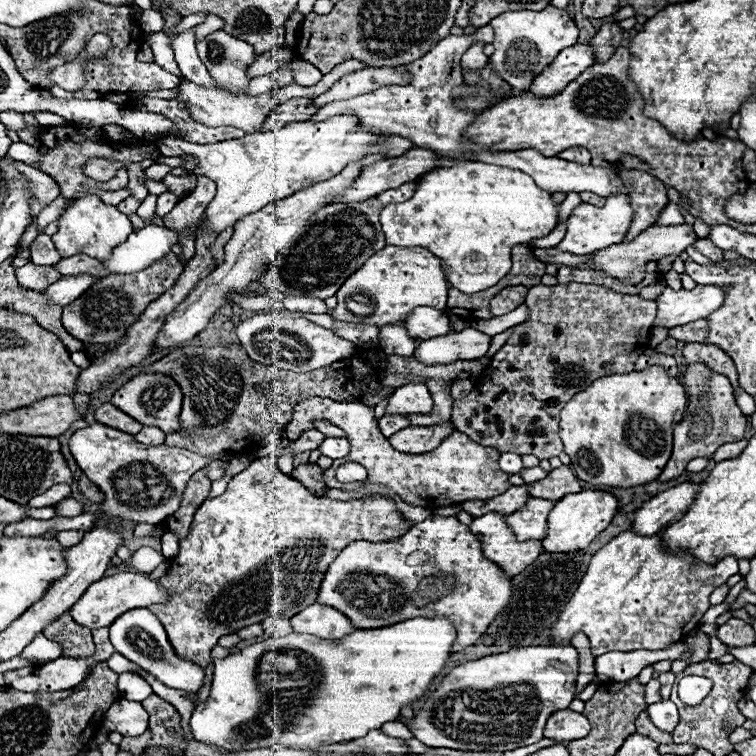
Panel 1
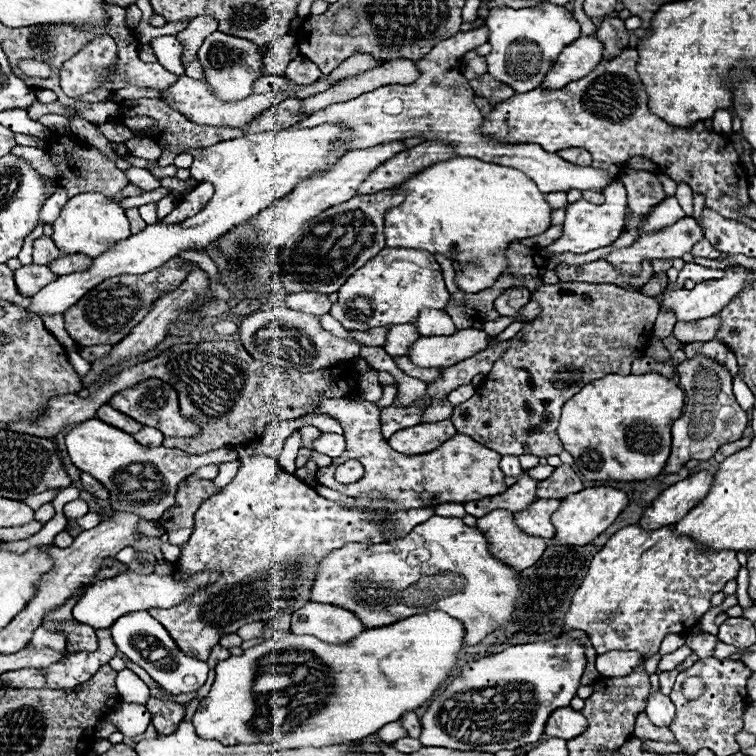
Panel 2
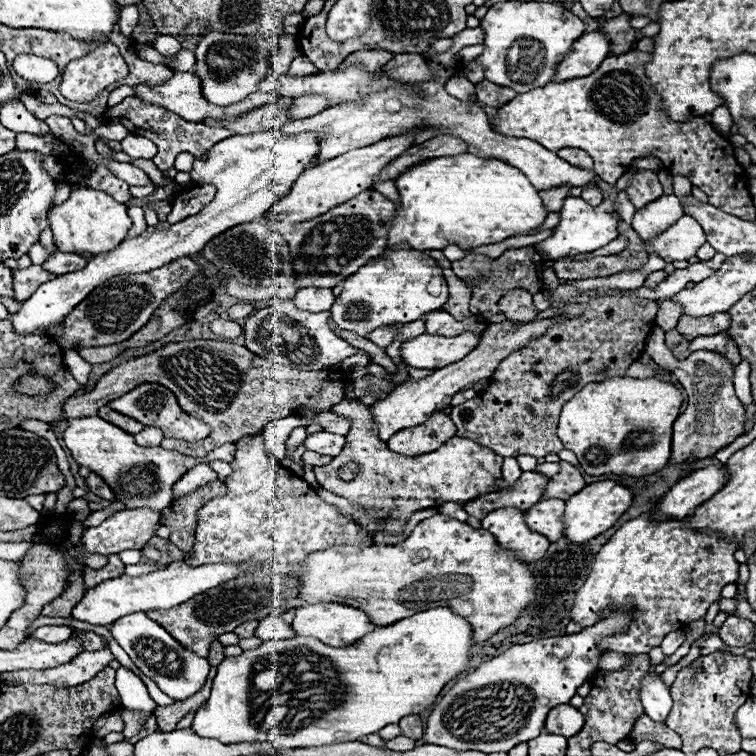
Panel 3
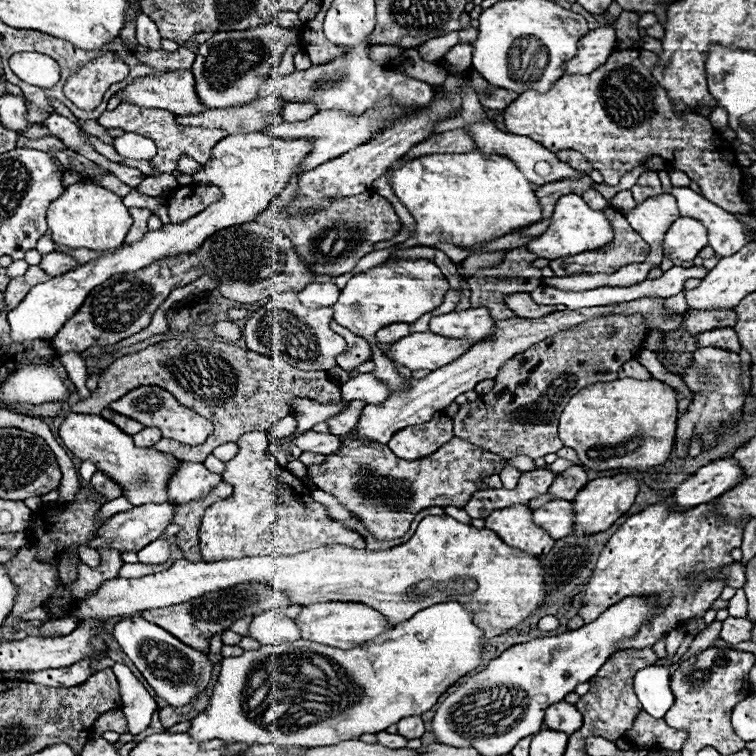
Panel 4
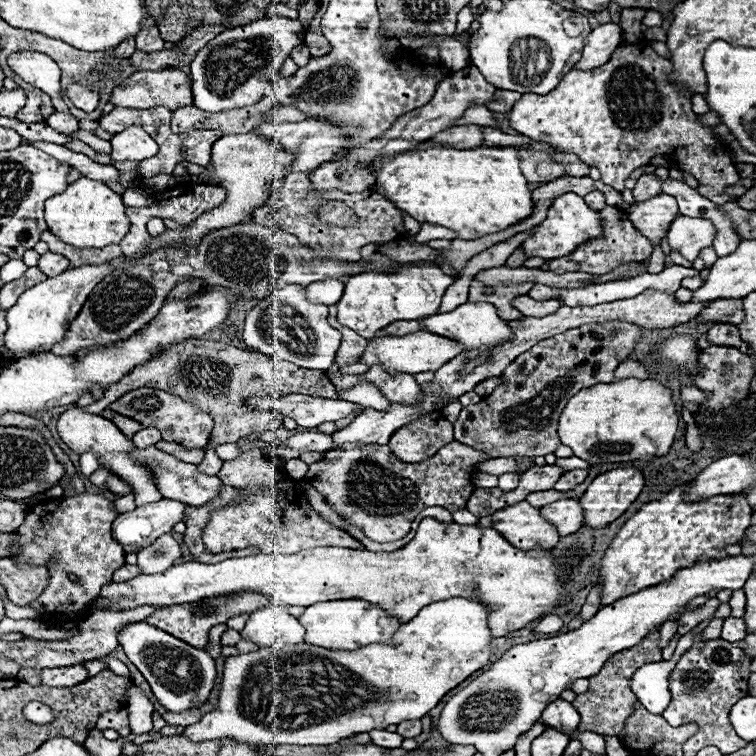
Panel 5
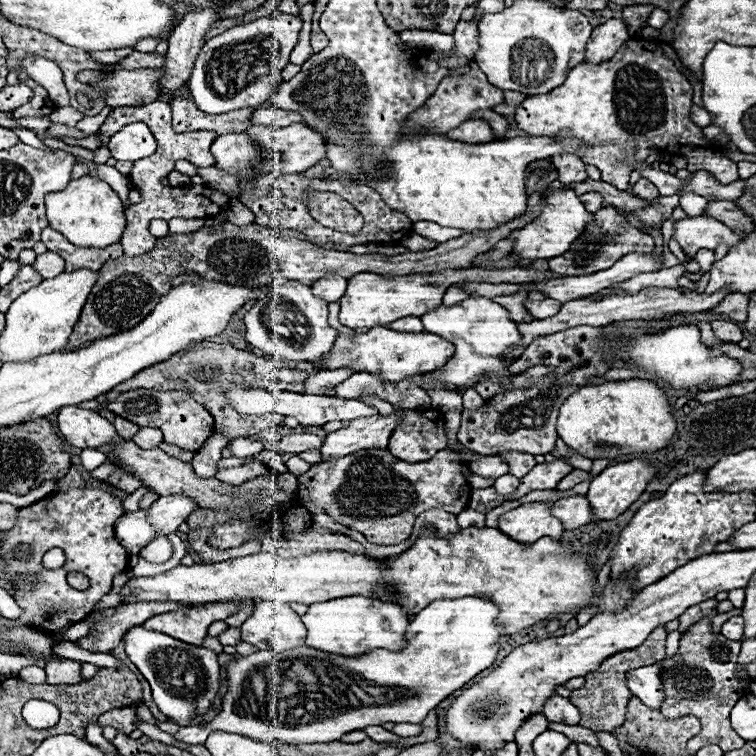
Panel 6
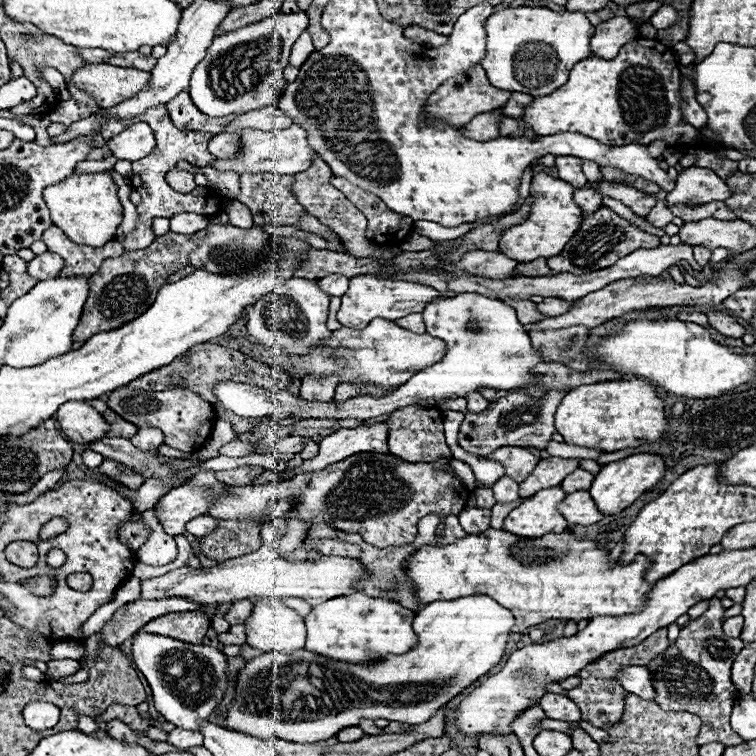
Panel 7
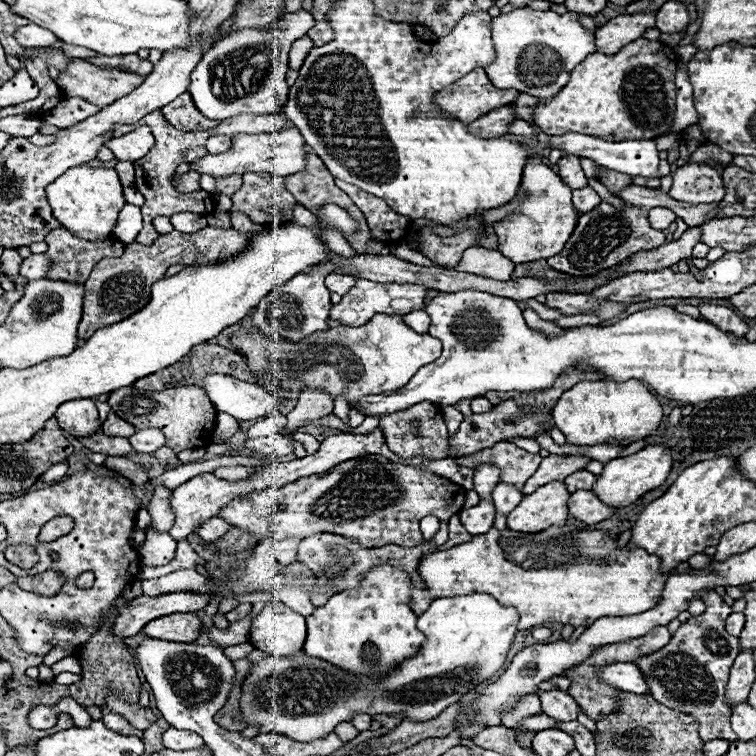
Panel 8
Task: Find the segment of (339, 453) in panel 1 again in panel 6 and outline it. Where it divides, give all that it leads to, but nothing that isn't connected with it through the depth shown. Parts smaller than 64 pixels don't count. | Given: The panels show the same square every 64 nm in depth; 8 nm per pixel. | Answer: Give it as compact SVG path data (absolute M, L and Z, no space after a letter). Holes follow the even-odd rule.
M290 434L286 436L284 440L278 442L280 450L282 452L290 452L290 454L300 454L300 452L306 452L306 450L320 450L324 438L320 436L314 436L314 434Z

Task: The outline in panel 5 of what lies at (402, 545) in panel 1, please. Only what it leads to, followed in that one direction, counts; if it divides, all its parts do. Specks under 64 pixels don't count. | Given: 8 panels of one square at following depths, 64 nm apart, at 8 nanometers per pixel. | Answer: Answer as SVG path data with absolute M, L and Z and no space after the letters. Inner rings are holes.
M424 518L416 530L414 540L404 546L400 552L390 554L372 554L368 550L348 550L348 548L314 548L308 552L298 552L292 556L284 554L256 554L246 558L230 558L218 564L202 564L202 562L184 562L168 568L162 574L140 574L128 582L110 582L102 590L102 598L108 598L110 610L130 610L144 604L154 606L172 606L172 604L186 604L198 602L204 598L214 596L228 596L240 592L258 592L268 596L270 600L280 600L288 606L310 606L316 602L326 600L344 600L344 598L364 598L368 602L378 604L380 608L396 614L402 622L414 618L424 606L444 598L476 598L476 602L484 602L490 606L492 614L488 624L492 626L492 636L504 636L524 628L526 624L550 614L552 608L564 604L568 598L568 590L560 576L566 572L560 564L554 562L552 550L544 550L536 546L534 550L520 550L514 548L502 534L494 528L478 528L478 526L444 526L434 518Z

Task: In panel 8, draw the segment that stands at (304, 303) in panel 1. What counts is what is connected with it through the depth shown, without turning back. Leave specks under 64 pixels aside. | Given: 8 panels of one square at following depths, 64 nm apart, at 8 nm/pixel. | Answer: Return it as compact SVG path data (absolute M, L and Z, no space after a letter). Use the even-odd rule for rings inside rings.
M332 272L326 278L328 290L330 292L338 292L338 294L346 294L354 284L356 284L356 278L350 276L350 274L336 274L336 272Z

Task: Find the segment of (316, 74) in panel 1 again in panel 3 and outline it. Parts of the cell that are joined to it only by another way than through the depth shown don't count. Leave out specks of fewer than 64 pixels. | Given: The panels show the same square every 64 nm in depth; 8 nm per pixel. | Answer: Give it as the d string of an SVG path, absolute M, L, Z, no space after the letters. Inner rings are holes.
M298 56L298 58L292 60L288 74L312 74L312 72L316 72L312 62L306 56Z

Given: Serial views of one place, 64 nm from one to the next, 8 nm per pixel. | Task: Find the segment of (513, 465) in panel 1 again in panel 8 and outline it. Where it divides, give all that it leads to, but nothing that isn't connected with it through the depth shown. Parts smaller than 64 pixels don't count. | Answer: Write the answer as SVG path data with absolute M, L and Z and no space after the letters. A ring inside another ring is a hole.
M498 484L492 492L494 496L494 506L500 514L510 514L522 500L522 492L518 492L514 486L504 486L504 484Z

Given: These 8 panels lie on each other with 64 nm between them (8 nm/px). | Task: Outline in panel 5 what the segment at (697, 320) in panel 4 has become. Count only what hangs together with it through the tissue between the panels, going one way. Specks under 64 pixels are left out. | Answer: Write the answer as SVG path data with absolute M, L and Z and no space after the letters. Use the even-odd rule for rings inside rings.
M742 298L740 300L716 300L700 314L700 322L732 322L740 324L744 320L744 310L742 310Z

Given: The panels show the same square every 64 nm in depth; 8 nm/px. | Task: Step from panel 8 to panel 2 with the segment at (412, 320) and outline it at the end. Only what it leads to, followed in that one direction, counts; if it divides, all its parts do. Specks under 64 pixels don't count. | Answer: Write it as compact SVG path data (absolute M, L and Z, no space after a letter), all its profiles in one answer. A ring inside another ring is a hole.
M384 326L376 328L376 330L366 330L366 332L352 332L352 336L360 344L366 344L366 346L384 346L386 334L388 334L388 328L384 328Z

